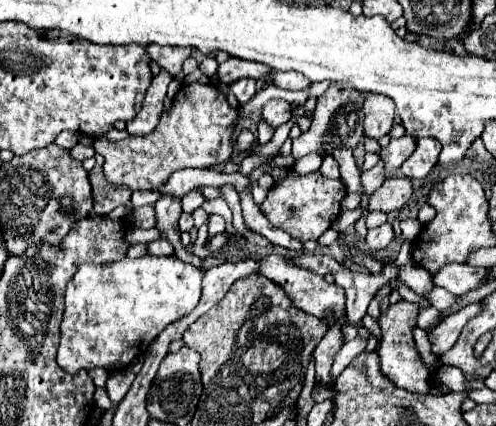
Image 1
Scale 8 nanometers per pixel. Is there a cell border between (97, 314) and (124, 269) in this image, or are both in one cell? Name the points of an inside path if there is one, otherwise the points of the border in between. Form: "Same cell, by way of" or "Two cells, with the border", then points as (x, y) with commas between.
Same cell, by way of (124, 302)

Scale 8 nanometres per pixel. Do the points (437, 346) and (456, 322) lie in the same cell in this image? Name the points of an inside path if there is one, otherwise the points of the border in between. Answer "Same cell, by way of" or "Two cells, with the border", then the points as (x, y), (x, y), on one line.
Same cell, by way of (445, 333)

